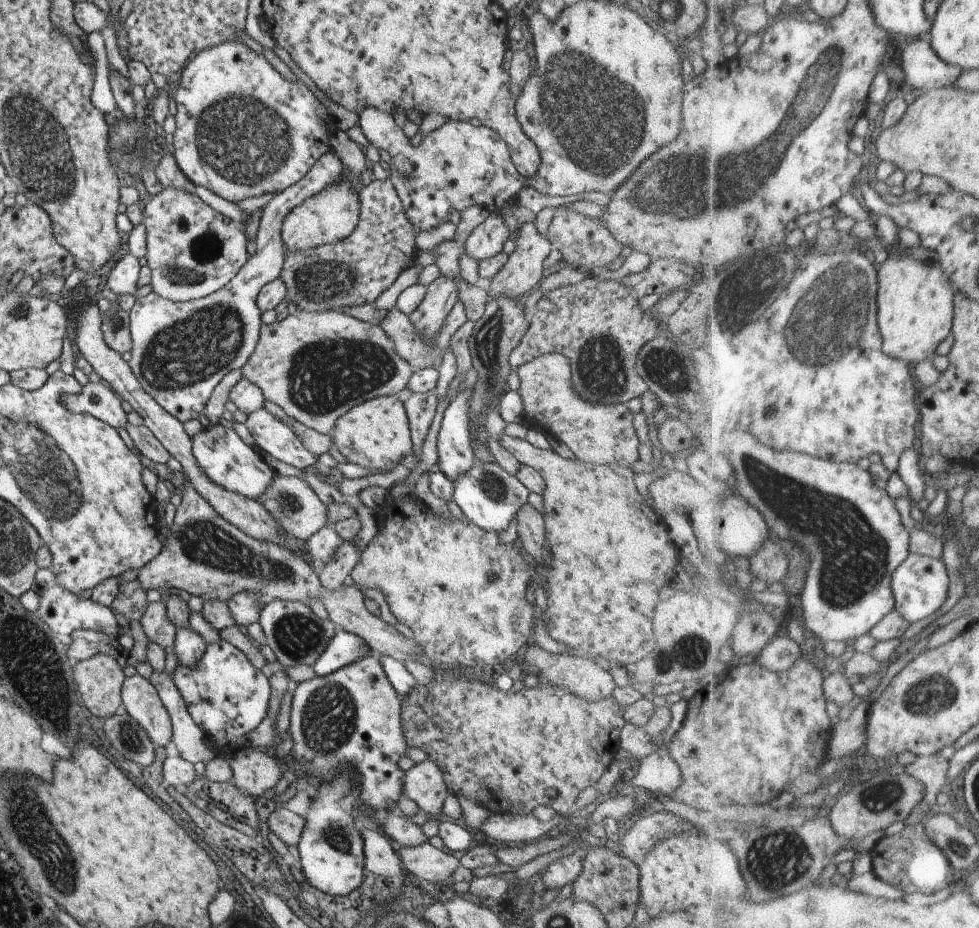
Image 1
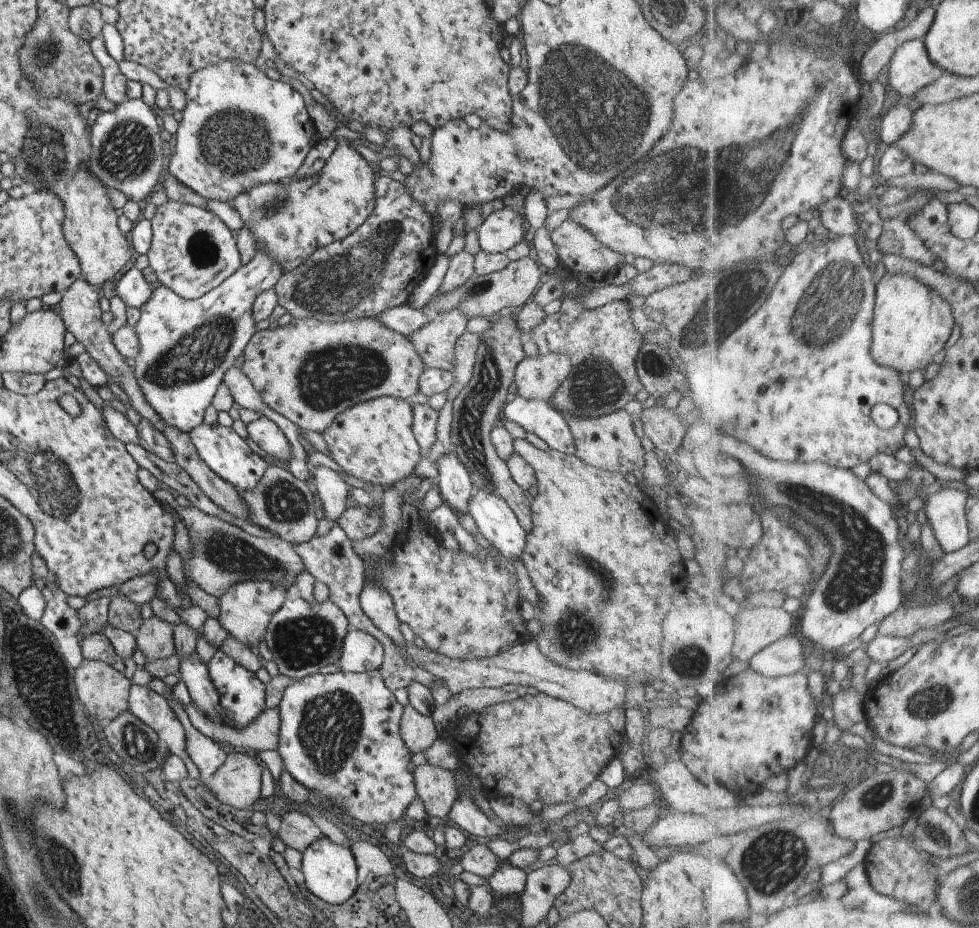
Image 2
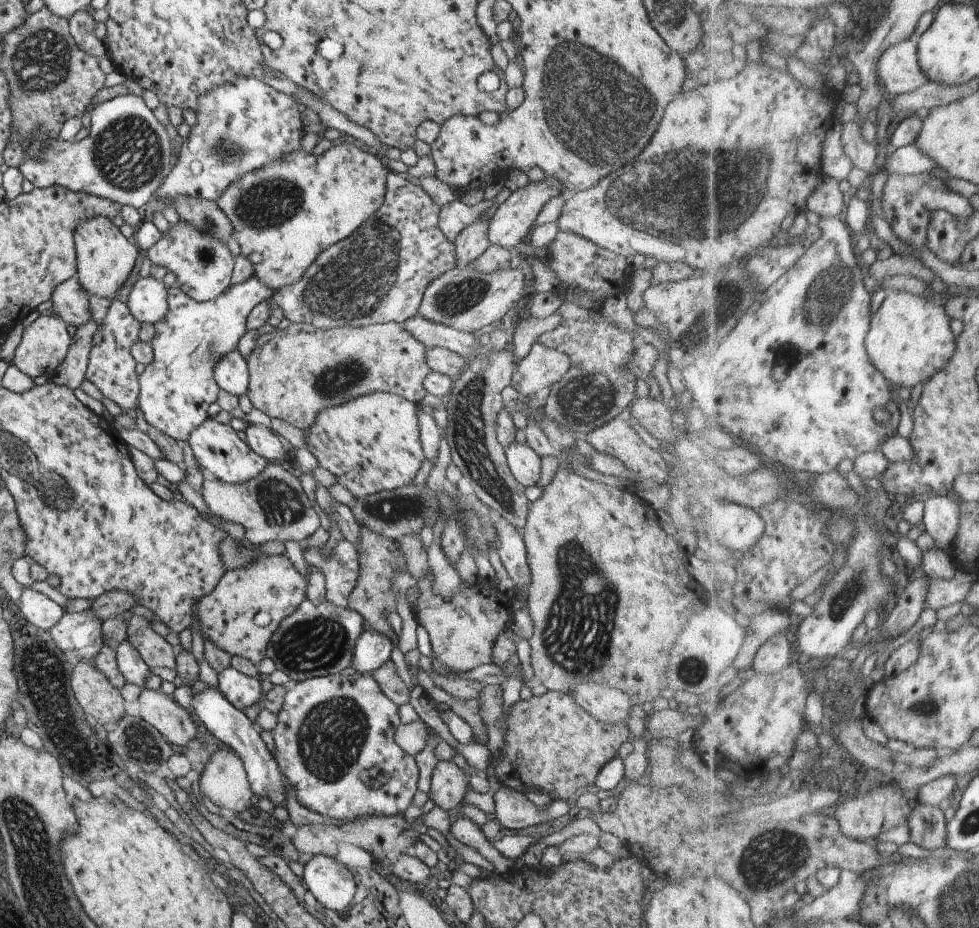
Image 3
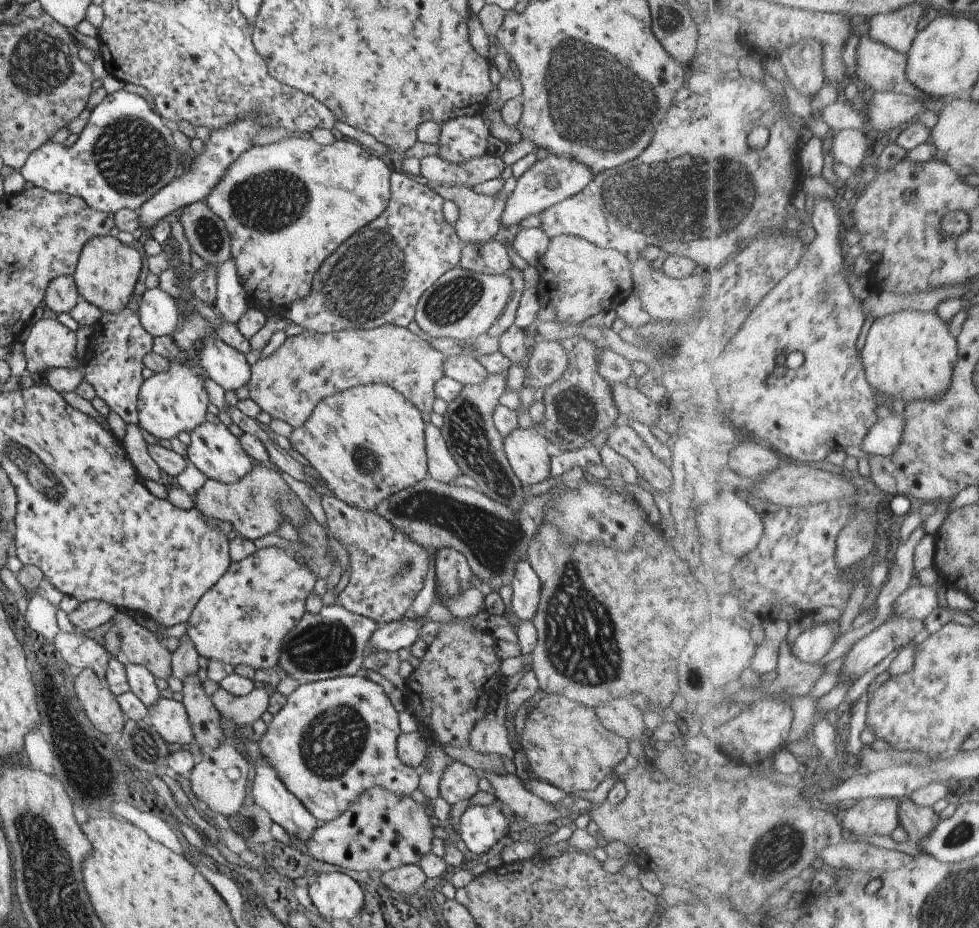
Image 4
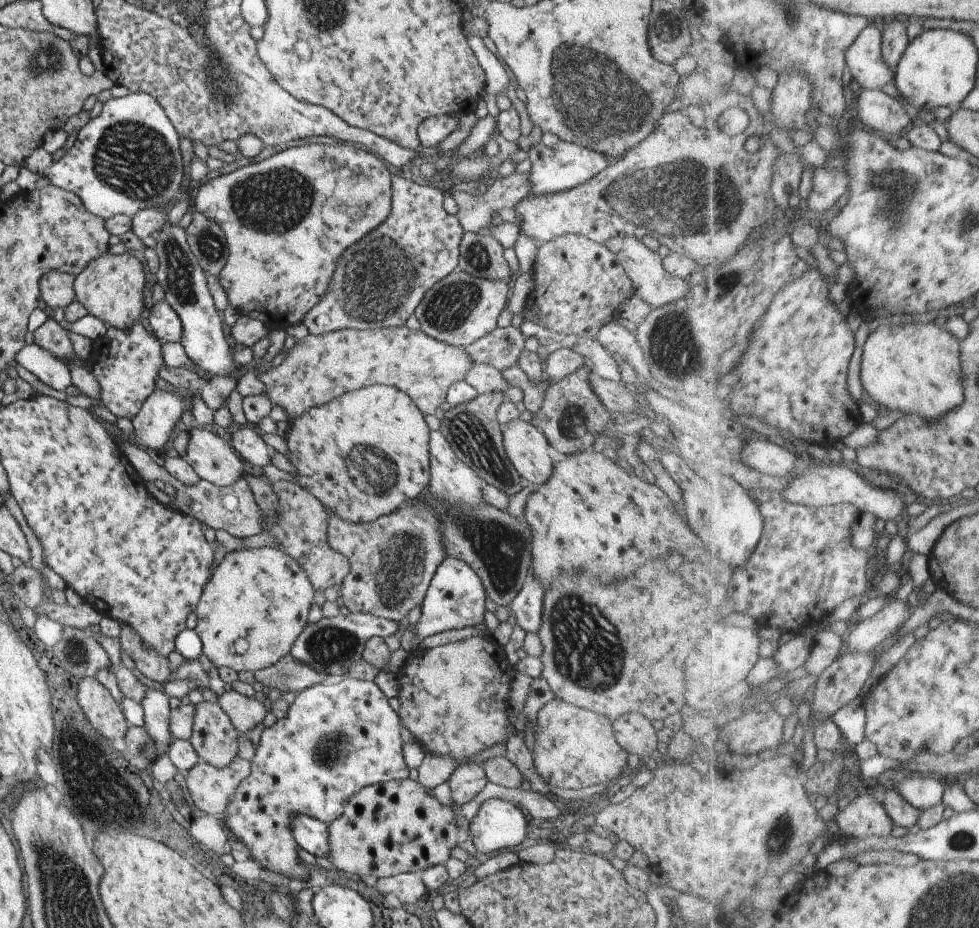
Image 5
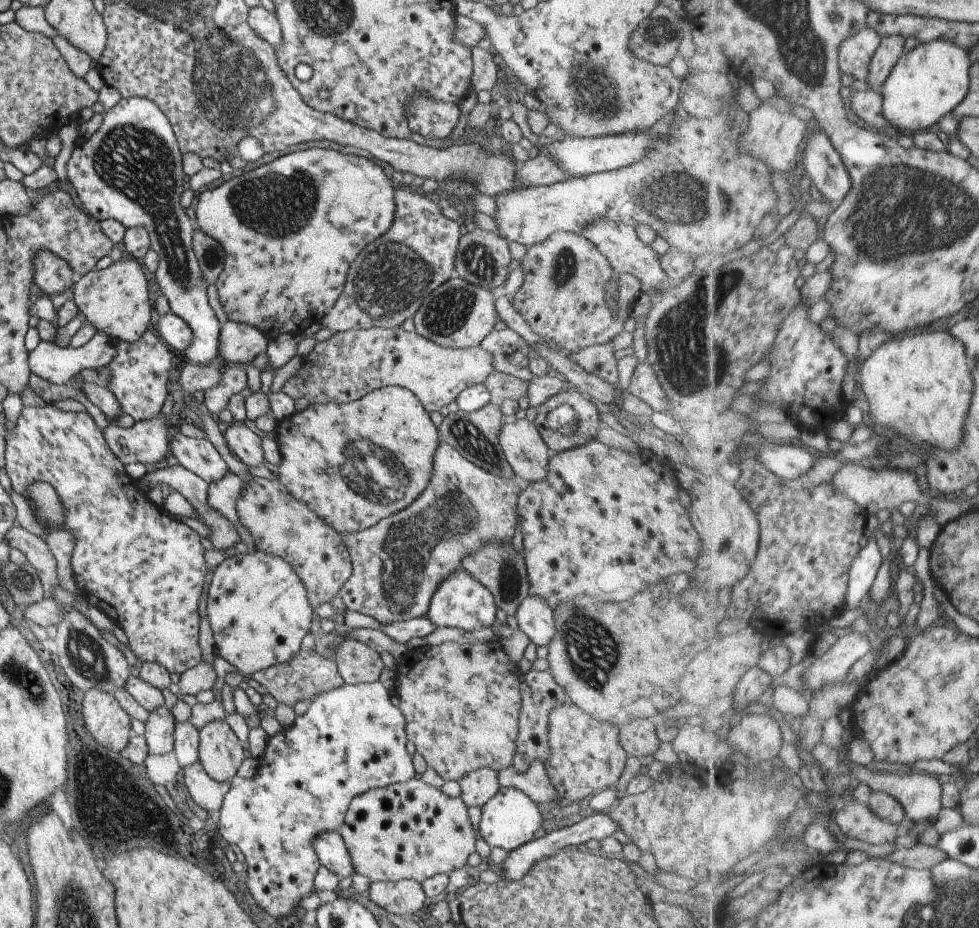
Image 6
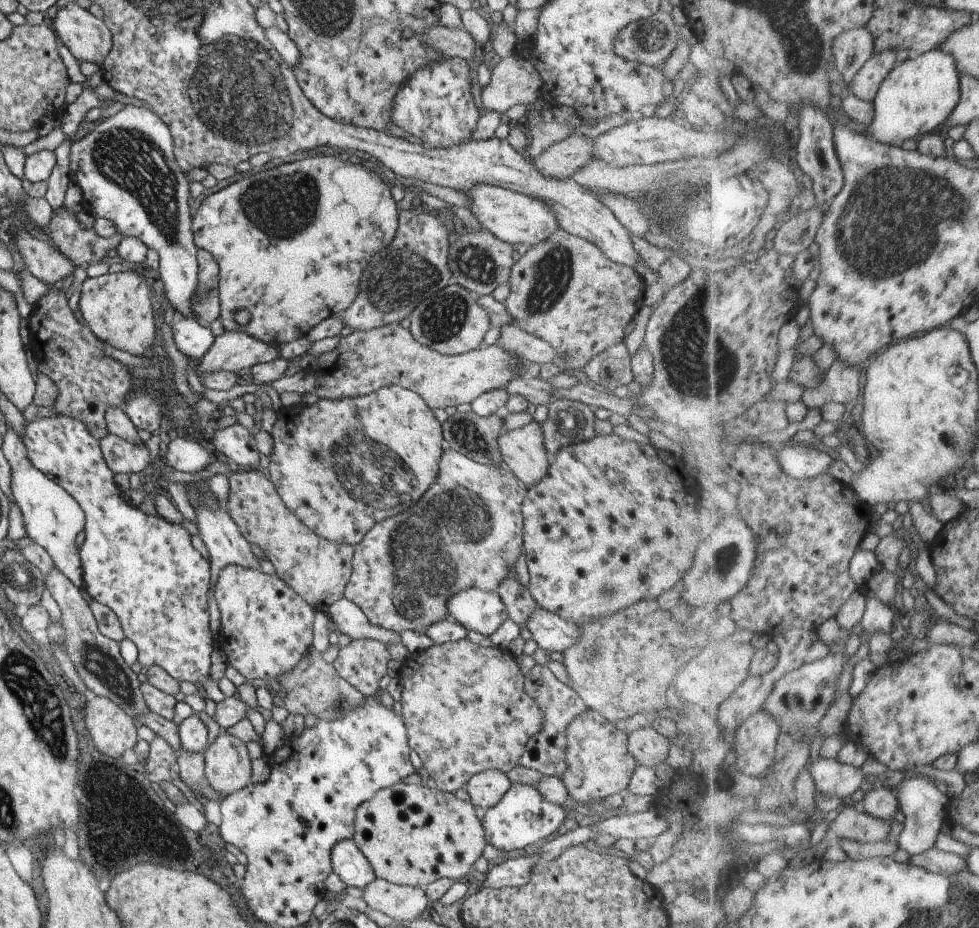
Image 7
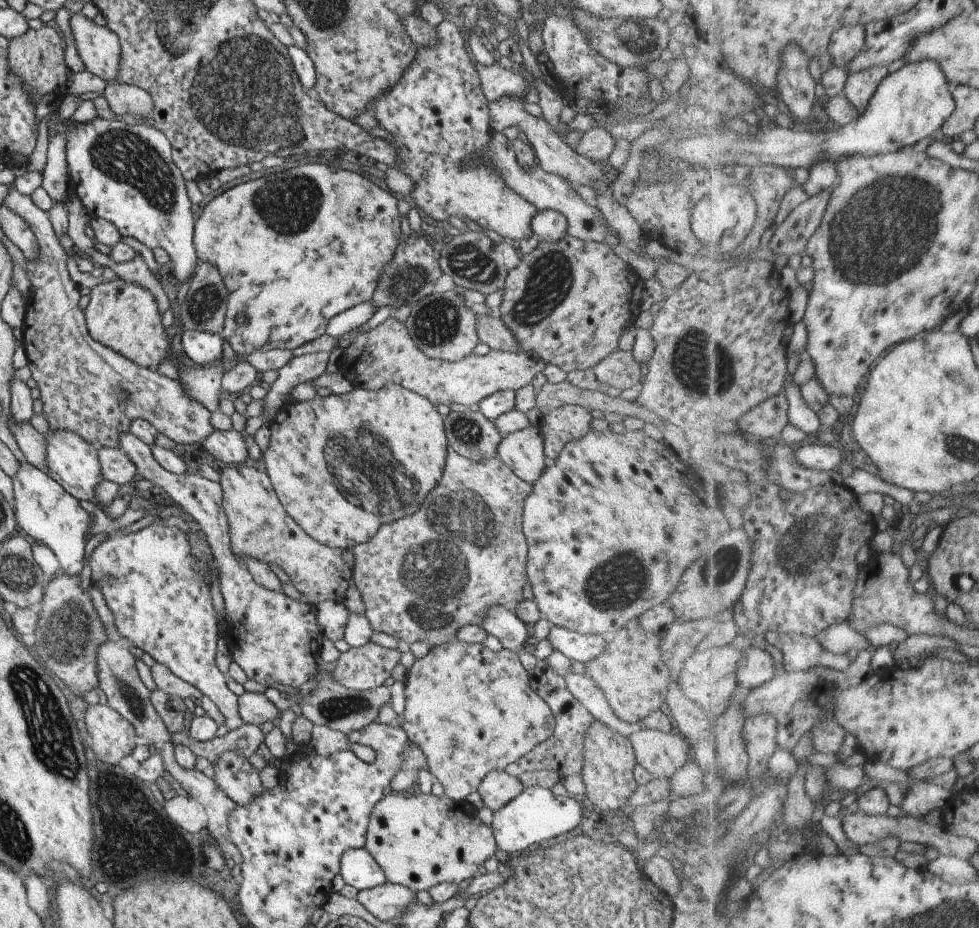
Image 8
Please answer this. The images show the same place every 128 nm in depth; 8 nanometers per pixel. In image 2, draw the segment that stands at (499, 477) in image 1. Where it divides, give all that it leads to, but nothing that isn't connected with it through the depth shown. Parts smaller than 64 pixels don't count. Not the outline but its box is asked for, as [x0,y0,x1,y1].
[467,488,526,564]

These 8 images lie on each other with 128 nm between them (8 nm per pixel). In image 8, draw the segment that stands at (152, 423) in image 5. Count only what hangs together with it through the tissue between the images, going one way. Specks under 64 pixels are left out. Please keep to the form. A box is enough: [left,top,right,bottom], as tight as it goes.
[96,448,136,488]

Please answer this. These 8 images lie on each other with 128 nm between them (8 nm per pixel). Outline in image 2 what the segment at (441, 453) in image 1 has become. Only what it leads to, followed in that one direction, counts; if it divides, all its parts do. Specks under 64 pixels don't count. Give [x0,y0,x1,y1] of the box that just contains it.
[435,448,473,516]

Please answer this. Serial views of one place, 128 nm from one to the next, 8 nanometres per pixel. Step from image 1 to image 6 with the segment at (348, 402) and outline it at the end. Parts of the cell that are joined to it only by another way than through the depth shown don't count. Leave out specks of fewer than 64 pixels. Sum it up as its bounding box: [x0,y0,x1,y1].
[282,327,494,412]

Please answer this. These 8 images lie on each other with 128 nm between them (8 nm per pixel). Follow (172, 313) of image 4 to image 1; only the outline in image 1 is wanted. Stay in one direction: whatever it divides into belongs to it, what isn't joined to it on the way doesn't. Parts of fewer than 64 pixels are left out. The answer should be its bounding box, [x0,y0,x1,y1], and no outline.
[105,253,139,294]

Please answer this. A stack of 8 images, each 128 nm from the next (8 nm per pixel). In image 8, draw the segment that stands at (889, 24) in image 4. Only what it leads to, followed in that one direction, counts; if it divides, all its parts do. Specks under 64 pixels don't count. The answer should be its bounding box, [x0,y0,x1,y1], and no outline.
[842,66,889,115]

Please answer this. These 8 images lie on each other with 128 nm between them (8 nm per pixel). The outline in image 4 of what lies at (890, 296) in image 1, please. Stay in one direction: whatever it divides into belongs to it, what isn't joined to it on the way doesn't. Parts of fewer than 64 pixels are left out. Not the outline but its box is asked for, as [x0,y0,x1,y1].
[861,310,958,404]

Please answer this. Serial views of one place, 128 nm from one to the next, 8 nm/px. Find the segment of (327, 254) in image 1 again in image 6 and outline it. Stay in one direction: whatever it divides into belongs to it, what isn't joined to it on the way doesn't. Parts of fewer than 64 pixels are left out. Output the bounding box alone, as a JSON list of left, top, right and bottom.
[320,187,464,332]

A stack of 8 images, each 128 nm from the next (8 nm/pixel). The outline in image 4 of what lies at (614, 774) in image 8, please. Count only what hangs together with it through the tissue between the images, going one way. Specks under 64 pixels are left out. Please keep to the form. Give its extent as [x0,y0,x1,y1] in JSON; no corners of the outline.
[518,693,628,794]

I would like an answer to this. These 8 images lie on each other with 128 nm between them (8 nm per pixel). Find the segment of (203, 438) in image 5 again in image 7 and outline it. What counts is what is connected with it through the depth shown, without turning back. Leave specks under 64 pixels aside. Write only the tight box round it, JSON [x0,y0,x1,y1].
[163,434,212,472]

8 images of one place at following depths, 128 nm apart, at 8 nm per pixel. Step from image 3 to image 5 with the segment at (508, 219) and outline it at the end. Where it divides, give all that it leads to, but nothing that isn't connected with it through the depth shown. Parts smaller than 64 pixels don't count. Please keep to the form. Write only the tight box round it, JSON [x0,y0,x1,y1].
[525,139,617,197]

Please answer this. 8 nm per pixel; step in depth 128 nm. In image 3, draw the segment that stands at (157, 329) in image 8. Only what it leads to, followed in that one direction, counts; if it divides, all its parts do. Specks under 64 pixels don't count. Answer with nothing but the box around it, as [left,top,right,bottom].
[73,216,138,299]

